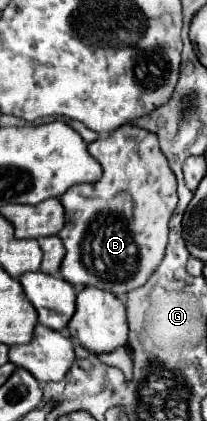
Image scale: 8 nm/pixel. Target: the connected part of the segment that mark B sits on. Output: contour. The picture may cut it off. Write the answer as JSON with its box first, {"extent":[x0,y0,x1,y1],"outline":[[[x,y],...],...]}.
{"extent":[59,125,177,295],"outline":[[[123,125],[105,139],[89,143],[87,149],[101,163],[103,175],[97,183],[81,183],[69,187],[61,197],[65,207],[65,227],[61,229],[59,237],[67,249],[67,255],[61,263],[59,275],[75,289],[93,285],[115,295],[125,295],[127,291],[145,285],[145,281],[161,263],[167,245],[169,219],[177,205],[177,181],[167,165],[165,155],[159,149],[157,135],[149,133],[147,129]]]}

